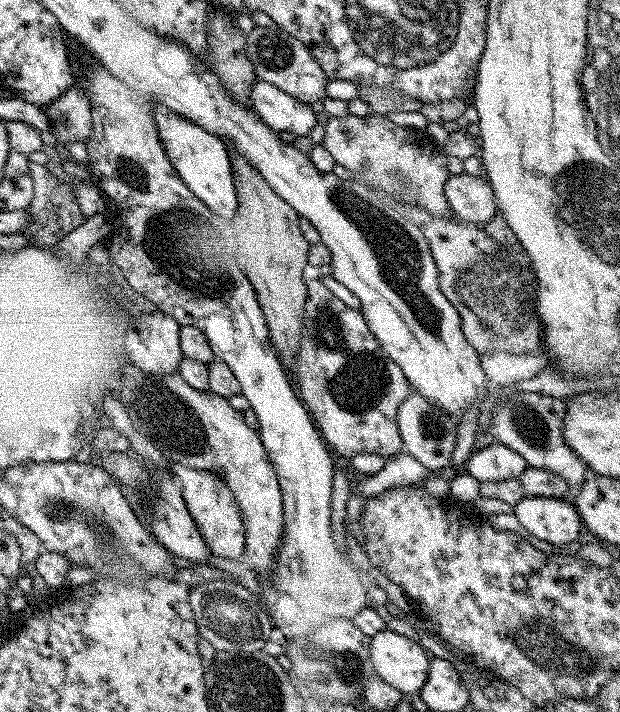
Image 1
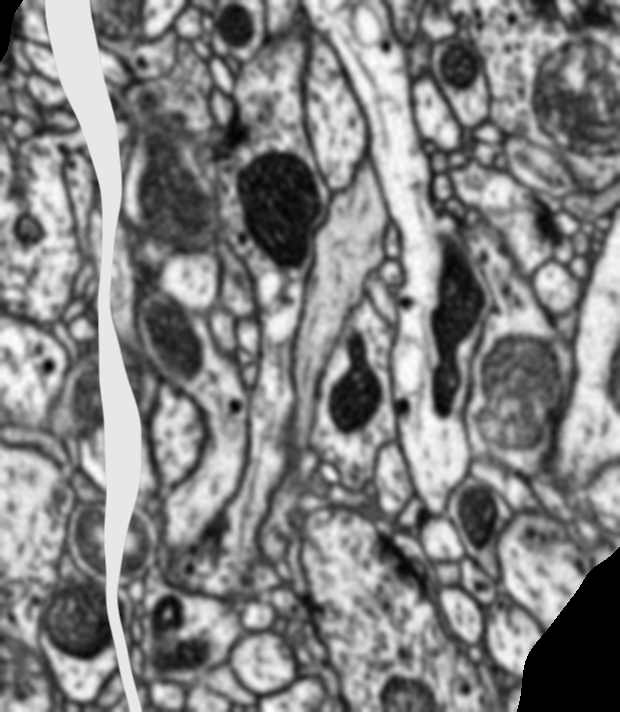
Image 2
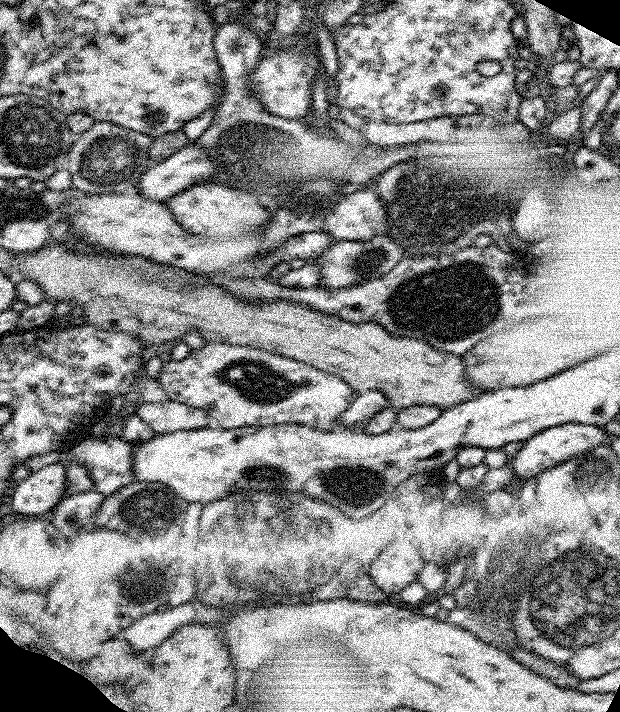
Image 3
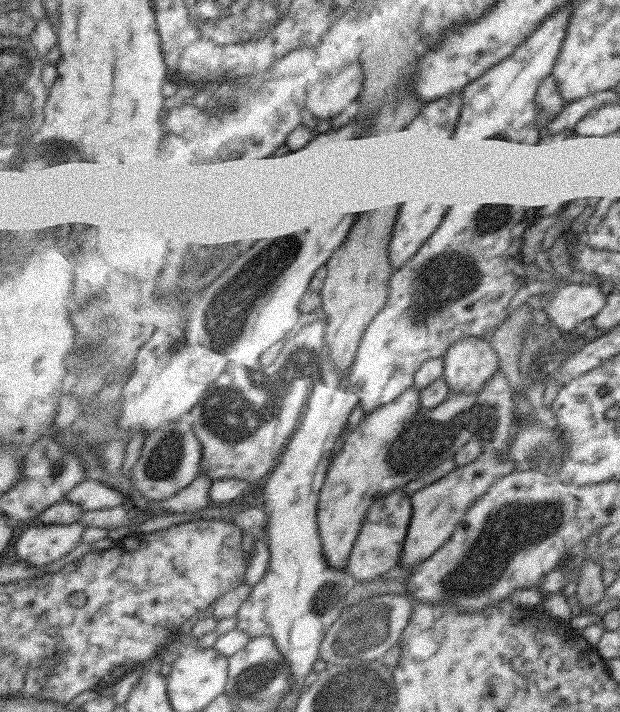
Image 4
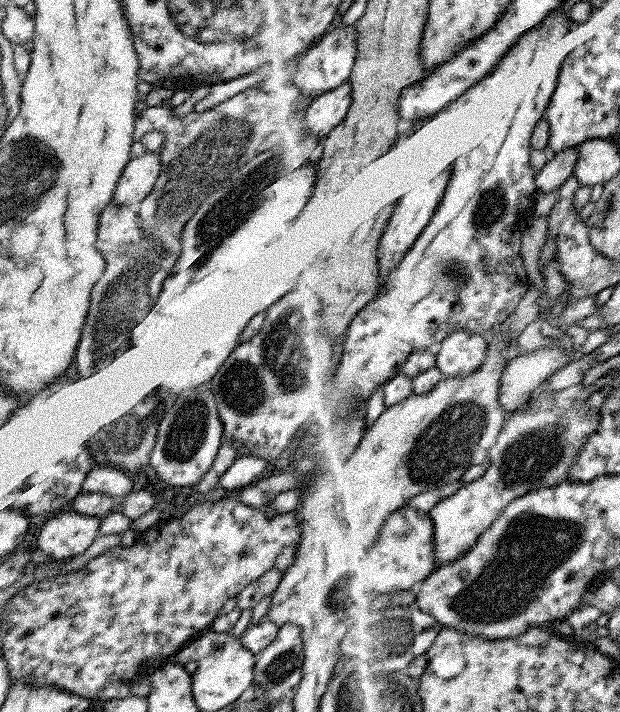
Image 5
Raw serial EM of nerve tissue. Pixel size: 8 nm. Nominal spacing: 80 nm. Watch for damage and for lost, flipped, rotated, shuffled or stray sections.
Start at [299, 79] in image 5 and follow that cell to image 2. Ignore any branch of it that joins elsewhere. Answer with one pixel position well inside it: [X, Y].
[457, 70]

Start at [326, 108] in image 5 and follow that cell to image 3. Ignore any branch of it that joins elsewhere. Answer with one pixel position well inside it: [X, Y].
[543, 450]

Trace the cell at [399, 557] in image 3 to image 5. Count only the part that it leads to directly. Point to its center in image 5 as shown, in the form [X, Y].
[135, 183]

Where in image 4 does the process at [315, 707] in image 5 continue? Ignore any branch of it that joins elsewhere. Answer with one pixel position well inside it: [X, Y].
[456, 287]

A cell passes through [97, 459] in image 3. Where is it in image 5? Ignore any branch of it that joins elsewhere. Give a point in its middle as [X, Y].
[108, 481]

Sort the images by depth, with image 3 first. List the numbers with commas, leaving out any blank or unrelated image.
3, 2, 1, 4, 5

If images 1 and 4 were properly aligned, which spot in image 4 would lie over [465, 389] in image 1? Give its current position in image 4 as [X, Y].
[131, 427]

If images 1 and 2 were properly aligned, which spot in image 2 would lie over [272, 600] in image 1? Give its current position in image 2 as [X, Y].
[170, 547]

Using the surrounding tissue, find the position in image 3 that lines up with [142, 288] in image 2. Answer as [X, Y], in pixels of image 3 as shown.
[362, 178]

